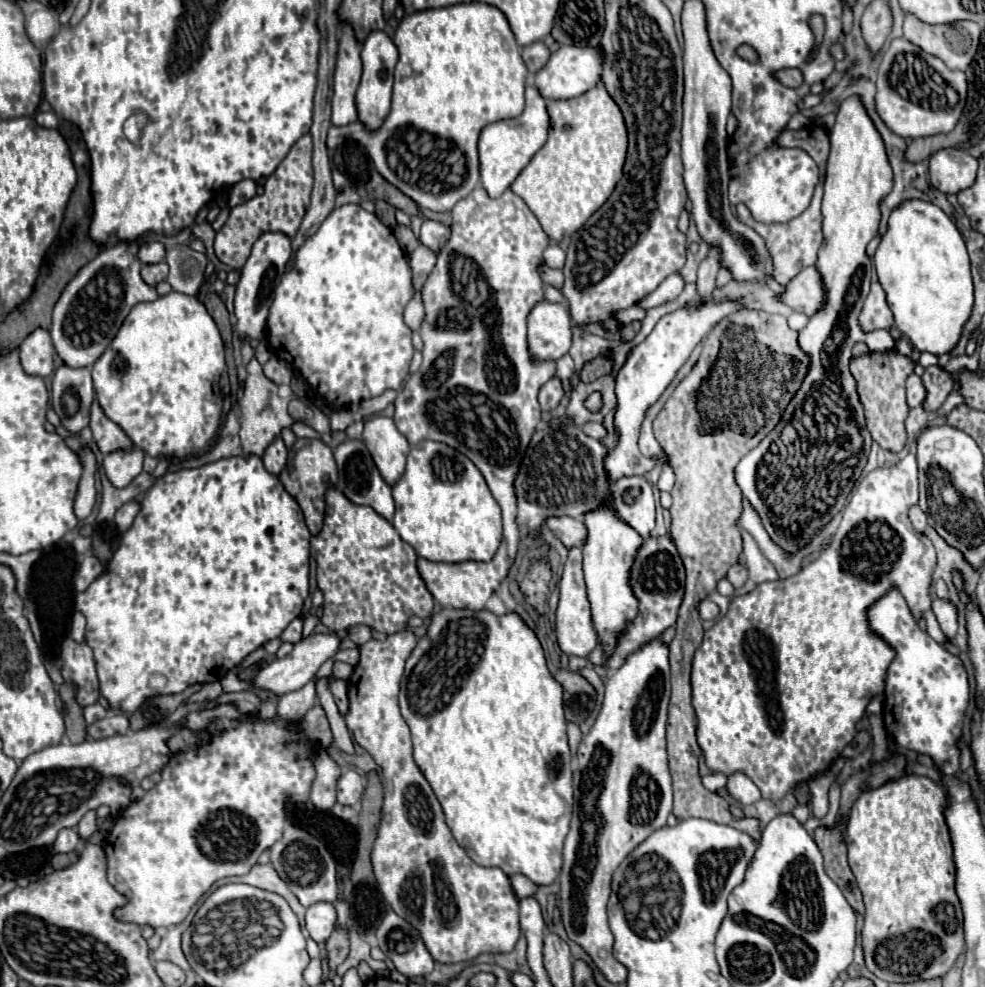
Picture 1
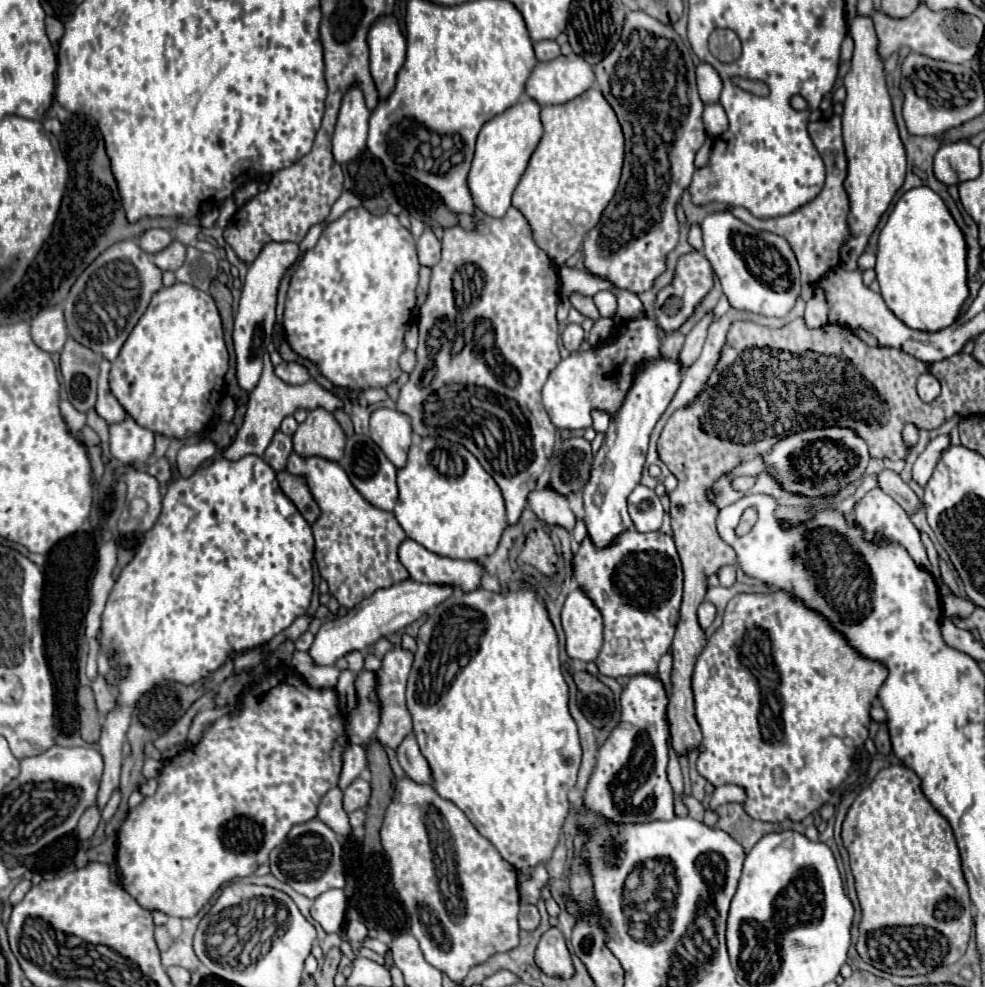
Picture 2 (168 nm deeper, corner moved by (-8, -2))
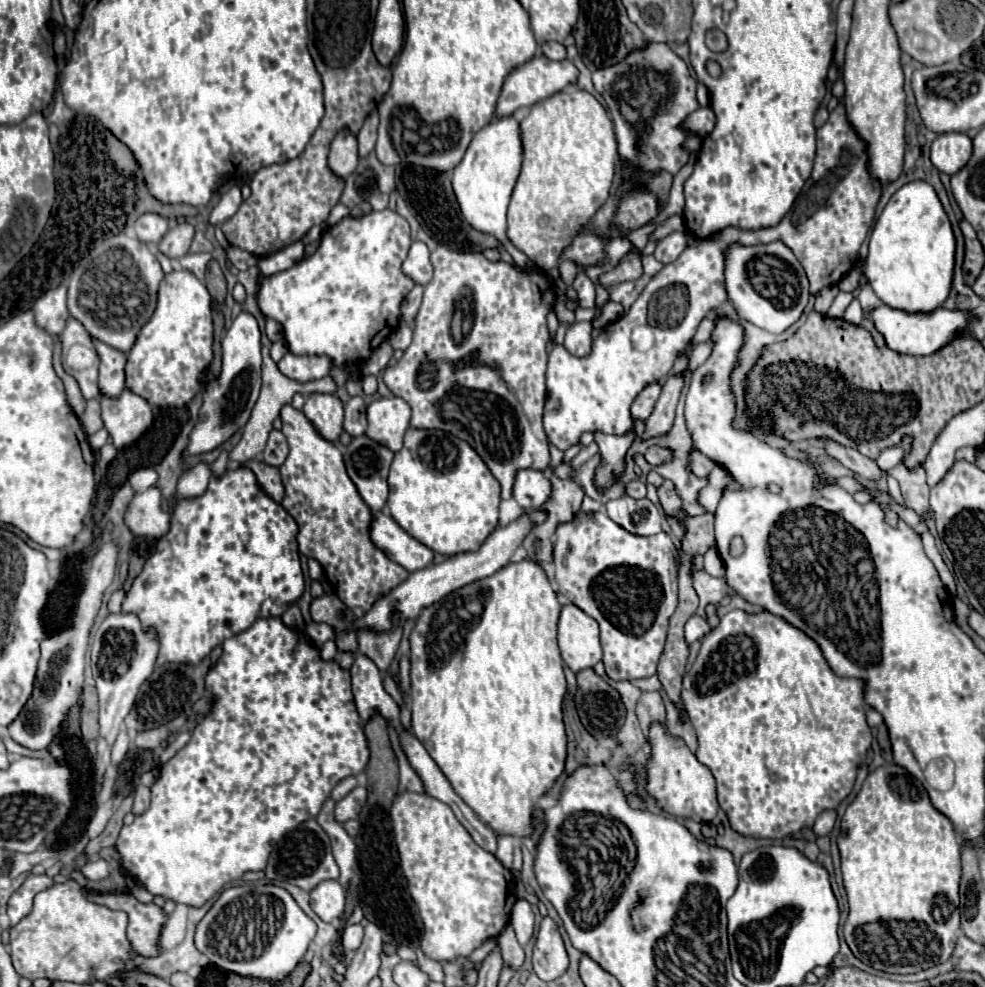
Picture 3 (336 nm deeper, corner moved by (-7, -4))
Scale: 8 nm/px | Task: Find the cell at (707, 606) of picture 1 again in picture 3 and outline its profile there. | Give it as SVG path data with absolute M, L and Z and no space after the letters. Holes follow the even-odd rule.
M698 615L690 617L684 625L684 637L686 637L688 643L694 643L694 641L702 639L708 631L710 631L710 625L706 623L704 617L698 617Z

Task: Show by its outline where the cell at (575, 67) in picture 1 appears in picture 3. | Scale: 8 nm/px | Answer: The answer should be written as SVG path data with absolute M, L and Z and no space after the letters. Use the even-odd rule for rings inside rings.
M534 55L530 61L526 61L524 65L516 67L510 71L510 75L504 79L498 103L496 103L496 115L504 117L504 115L512 115L516 109L520 107L530 107L558 91L562 91L564 87L572 85L578 79L578 69L572 61L562 59L562 61L550 61L544 55Z

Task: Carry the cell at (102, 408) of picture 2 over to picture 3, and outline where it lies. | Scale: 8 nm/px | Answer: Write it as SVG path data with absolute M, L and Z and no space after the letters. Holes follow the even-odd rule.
M94 339L96 353L100 357L100 391L106 393L108 397L118 397L124 389L124 367L126 367L126 353Z

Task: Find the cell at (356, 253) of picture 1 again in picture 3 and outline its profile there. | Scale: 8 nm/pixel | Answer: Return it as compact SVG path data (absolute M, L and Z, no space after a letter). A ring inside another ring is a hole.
M392 209L372 211L364 217L344 217L338 225L330 227L320 241L314 255L298 261L298 265L262 277L258 285L258 307L264 317L282 325L282 335L292 353L298 355L322 355L334 357L334 365L344 365L356 359L368 359L372 351L390 335L398 323L400 303L414 287L402 273L402 261L412 245L408 221Z

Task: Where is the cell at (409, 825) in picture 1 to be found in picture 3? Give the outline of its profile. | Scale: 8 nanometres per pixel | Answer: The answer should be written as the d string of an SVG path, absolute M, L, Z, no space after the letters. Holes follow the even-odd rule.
M404 793L398 795L392 811L392 827L394 841L400 853L400 867L404 877L408 879L410 895L420 911L424 923L422 951L436 961L452 961L456 957L468 957L476 947L480 947L486 939L498 935L510 919L510 911L516 903L516 881L512 873L488 851L478 847L470 833L456 819L452 809L430 797L420 793Z

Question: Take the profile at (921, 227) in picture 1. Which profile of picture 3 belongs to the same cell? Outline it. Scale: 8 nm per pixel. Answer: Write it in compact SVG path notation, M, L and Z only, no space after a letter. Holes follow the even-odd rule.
M910 181L890 197L872 229L864 277L886 305L908 313L928 313L950 295L954 249L952 227L934 187L926 181Z

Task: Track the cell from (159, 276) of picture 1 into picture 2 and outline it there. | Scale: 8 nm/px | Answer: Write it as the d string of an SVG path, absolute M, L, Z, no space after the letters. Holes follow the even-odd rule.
M173 241L167 249L153 255L153 263L161 271L177 271L183 265L185 259L185 247L179 241Z

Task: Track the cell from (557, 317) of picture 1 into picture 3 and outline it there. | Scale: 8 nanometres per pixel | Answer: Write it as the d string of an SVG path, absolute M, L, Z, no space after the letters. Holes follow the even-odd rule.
M590 323L570 325L564 337L564 347L576 357L586 357L592 351L592 325Z

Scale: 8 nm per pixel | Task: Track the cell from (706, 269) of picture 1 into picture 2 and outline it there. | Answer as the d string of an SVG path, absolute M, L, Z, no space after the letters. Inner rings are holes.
M707 311L697 323L695 327L689 331L687 339L685 339L685 345L679 353L679 361L683 367L689 367L701 353L701 347L703 347L703 341L705 341L705 335L707 335L707 329L709 325L713 323L713 311Z

